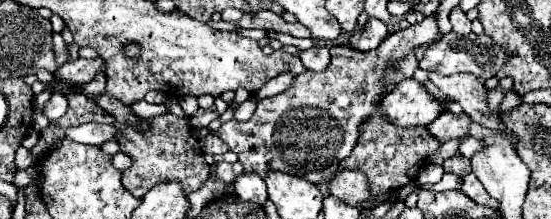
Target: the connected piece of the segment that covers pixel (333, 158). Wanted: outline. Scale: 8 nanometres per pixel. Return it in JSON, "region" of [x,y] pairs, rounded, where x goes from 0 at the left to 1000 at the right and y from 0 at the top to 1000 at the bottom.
{"region":[[[771,78],[742,132],[710,151],[677,233],[601,215],[601,288],[590,324],[554,324],[539,342],[521,416],[470,452],[452,553],[419,543],[387,607],[430,699],[441,790],[466,790],[481,817],[488,781],[514,781],[572,845],[597,836],[615,781],[615,744],[641,689],[655,562],[684,507],[688,452],[702,406],[702,306],[721,315],[721,288],[753,215],[782,205],[797,169],[789,87]]]}

